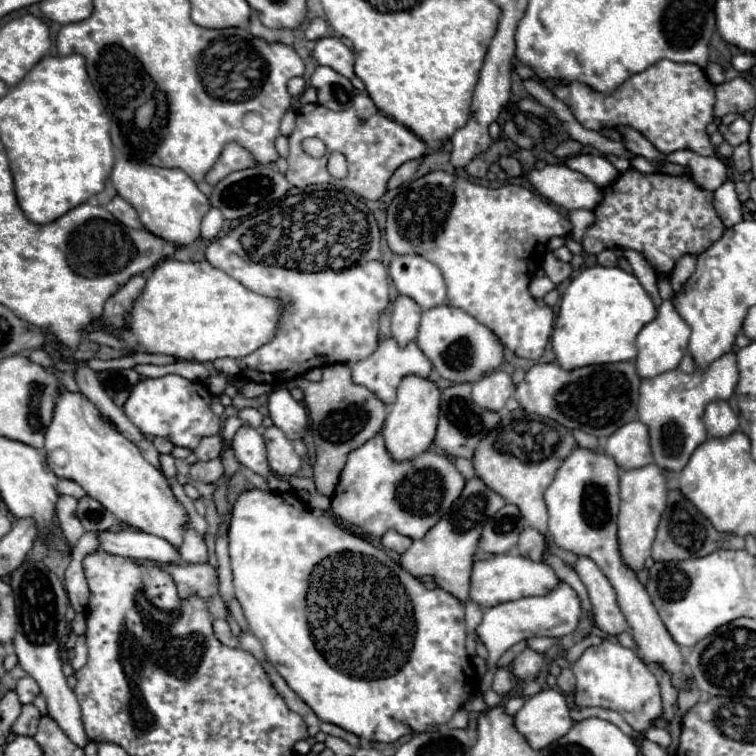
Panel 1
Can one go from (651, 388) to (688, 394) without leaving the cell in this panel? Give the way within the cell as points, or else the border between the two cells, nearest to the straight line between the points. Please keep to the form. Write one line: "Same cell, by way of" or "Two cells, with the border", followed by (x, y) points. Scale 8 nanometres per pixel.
Same cell, by way of (663, 404), (675, 396)

